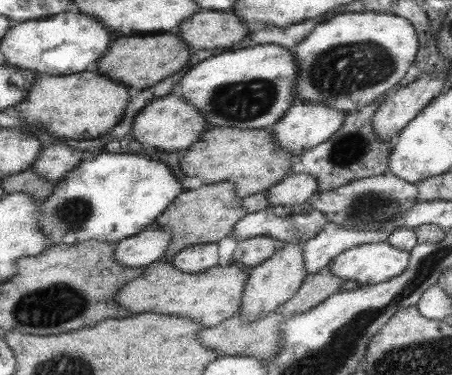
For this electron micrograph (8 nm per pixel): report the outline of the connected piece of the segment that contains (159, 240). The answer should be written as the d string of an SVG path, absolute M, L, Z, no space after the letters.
M153 223L140 233L117 243L114 259L128 268L145 267L161 260L170 242L170 231Z

